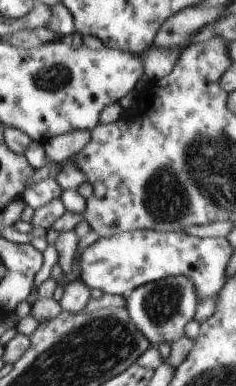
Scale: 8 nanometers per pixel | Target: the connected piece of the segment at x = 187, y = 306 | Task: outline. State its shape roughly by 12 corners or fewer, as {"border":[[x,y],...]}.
{"border":[[187,276],[139,286],[125,297],[135,326],[159,346],[194,318]]}

